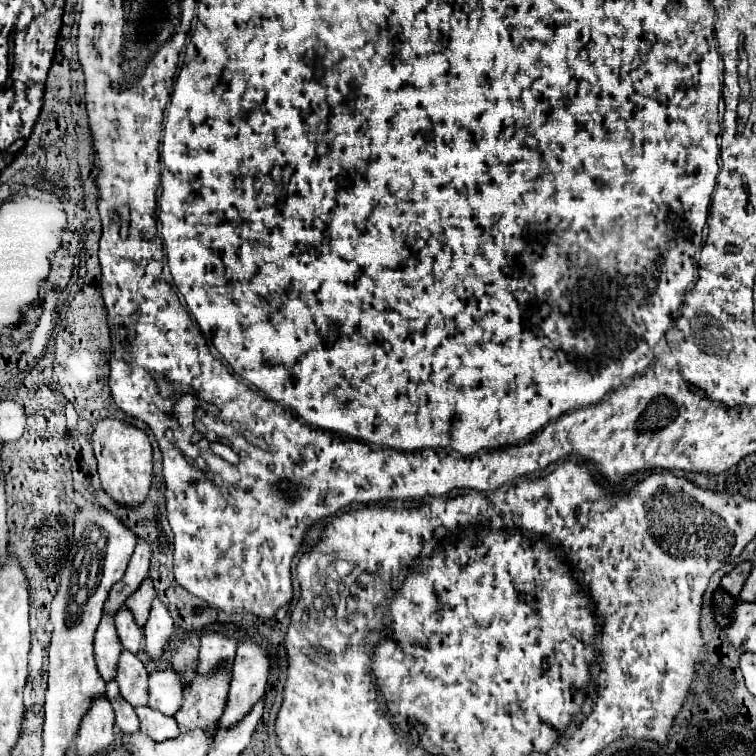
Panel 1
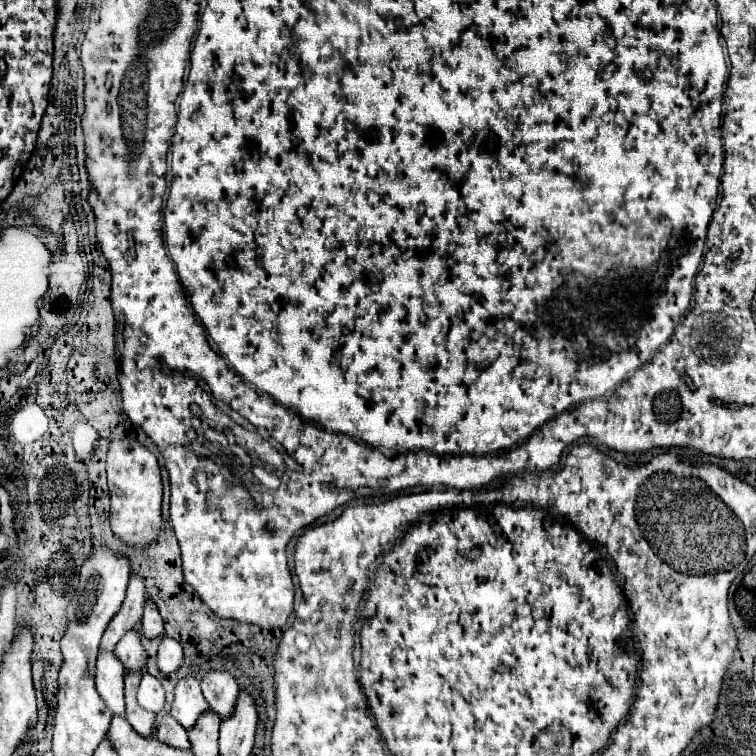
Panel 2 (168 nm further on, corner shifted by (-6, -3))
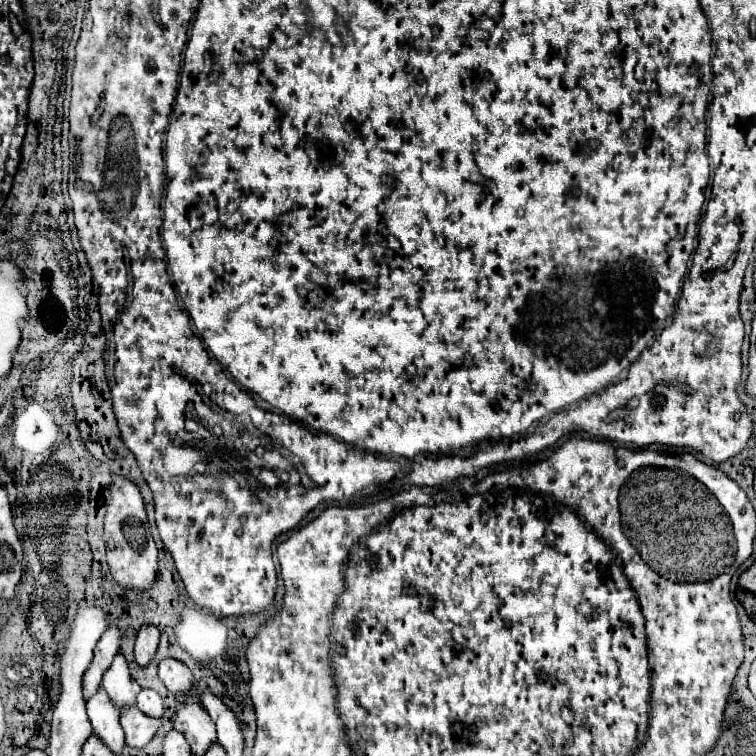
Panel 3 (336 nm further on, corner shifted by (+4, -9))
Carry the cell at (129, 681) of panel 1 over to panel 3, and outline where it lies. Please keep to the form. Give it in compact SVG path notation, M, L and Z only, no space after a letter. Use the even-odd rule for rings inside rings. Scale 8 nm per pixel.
M141 689L141 693L137 695L137 709L149 717L161 717L163 701L153 689Z

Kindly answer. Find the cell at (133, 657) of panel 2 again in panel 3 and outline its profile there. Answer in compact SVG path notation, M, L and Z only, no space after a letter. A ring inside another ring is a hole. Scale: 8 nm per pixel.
M121 651L113 659L111 667L105 671L105 675L103 675L103 687L105 687L107 695L109 695L109 699L117 707L135 705L135 697L141 691L141 687L139 687L137 681L133 681L131 671L129 671L129 663L123 657Z

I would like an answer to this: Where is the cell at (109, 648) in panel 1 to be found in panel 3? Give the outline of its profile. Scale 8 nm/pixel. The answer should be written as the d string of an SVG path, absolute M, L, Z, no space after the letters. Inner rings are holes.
M99 685L97 693L87 699L87 715L93 725L93 731L105 741L113 753L121 753L125 745L125 735L119 725L119 713L113 709L113 703L109 701L109 695L105 693L103 685Z

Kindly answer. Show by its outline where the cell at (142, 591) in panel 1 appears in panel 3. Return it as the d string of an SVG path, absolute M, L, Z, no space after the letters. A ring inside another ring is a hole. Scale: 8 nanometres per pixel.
M143 625L139 629L137 641L135 641L135 661L139 665L147 665L157 651L159 645L159 631L153 625Z

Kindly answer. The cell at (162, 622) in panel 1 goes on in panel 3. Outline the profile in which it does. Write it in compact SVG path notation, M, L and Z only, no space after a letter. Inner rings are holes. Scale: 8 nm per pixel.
M171 657L159 663L159 679L171 693L187 693L195 685L189 667Z

